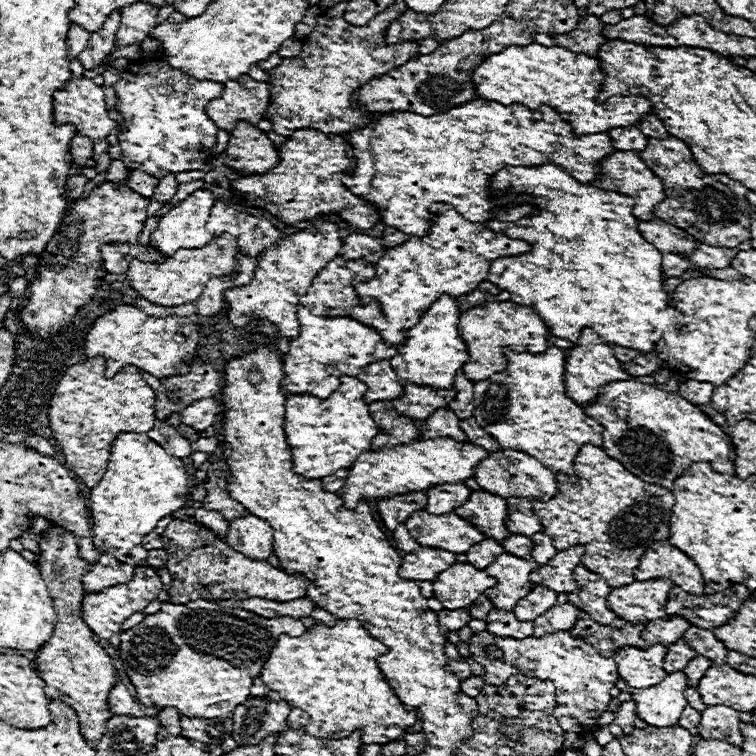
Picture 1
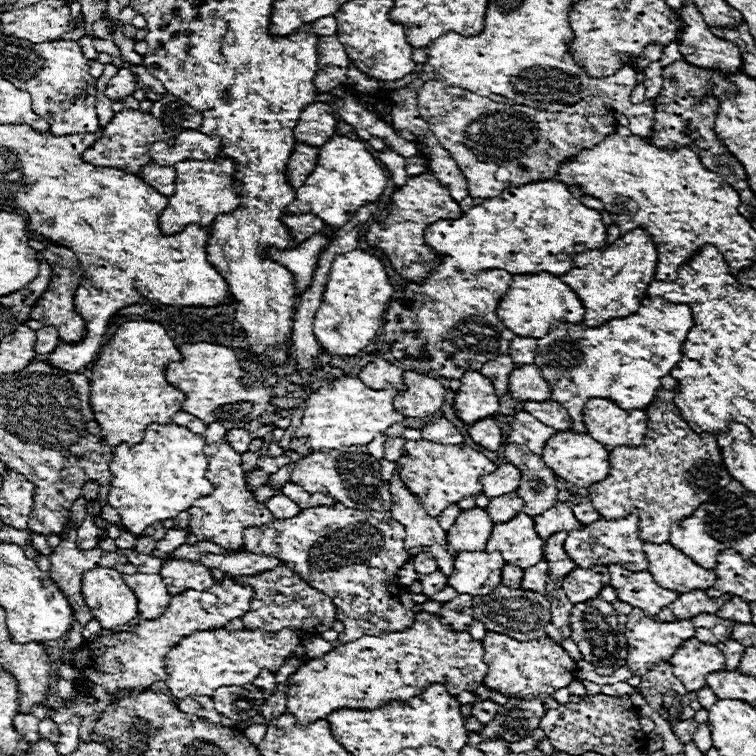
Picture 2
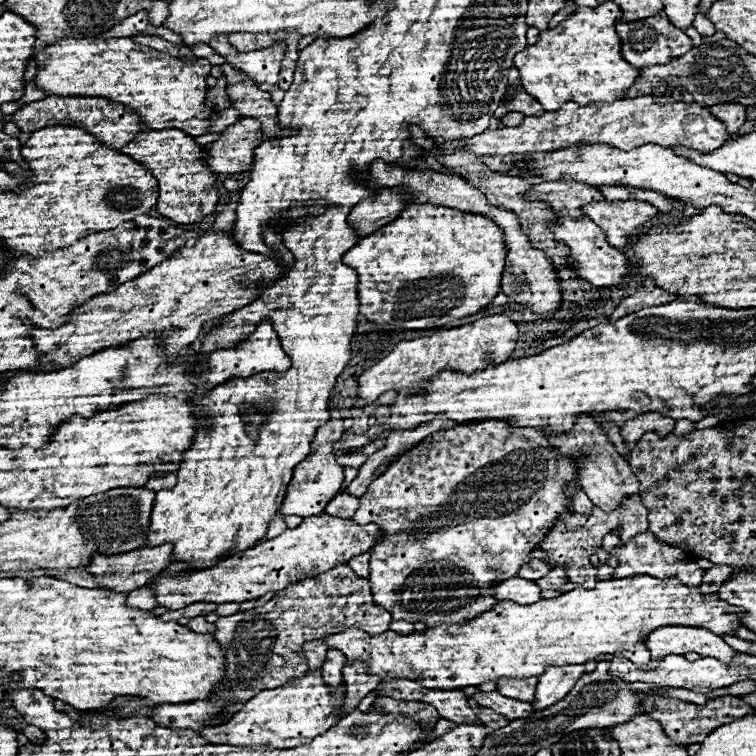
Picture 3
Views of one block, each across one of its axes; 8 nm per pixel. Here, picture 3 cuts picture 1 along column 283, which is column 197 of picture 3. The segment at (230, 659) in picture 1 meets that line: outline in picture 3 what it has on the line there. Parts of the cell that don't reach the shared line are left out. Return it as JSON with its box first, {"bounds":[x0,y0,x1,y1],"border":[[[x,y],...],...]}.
{"bounds":[186,618,216,634],"border":[[[192,618],[188,624],[186,624],[192,632],[196,632],[196,634],[214,634],[216,632],[216,624],[210,624],[210,622],[206,622],[206,618]]]}

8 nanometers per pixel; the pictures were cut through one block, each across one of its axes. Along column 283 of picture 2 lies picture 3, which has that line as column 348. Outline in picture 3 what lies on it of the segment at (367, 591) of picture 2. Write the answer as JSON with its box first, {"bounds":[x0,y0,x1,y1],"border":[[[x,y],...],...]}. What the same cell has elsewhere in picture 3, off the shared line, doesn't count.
{"bounds":[148,514,380,610],"border":[[[330,514],[308,516],[298,528],[288,528],[272,540],[220,560],[212,568],[196,570],[190,574],[180,572],[174,576],[158,576],[152,584],[148,584],[148,588],[154,590],[156,602],[168,610],[180,610],[192,602],[244,602],[260,598],[270,590],[280,592],[284,586],[298,582],[300,578],[314,578],[332,566],[348,564],[348,560],[356,554],[368,552],[376,538],[380,538],[380,528],[372,524],[356,526],[352,520],[336,518]]]}

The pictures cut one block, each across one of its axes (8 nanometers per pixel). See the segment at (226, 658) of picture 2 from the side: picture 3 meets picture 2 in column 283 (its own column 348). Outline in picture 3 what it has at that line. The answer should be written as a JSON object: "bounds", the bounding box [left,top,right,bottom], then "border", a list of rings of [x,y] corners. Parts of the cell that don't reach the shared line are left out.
{"bounds":[324,576,740,690],"border":[[[632,576],[632,578],[610,578],[600,580],[596,588],[584,590],[576,588],[558,598],[538,600],[534,604],[516,604],[510,600],[500,600],[492,610],[482,612],[468,620],[466,624],[438,624],[426,630],[416,630],[408,636],[388,630],[388,634],[372,636],[362,630],[344,630],[344,634],[330,634],[324,638],[328,648],[336,648],[346,656],[346,664],[366,662],[368,674],[372,676],[396,676],[420,682],[420,686],[430,690],[460,690],[464,686],[478,686],[482,682],[498,678],[530,678],[542,676],[550,666],[566,664],[586,664],[598,654],[620,654],[634,662],[636,666],[646,664],[644,634],[656,630],[656,626],[692,626],[706,628],[714,634],[734,634],[740,626],[732,606],[726,606],[716,598],[716,594],[700,594],[700,588],[692,590],[680,582],[658,580],[652,576]]]}

